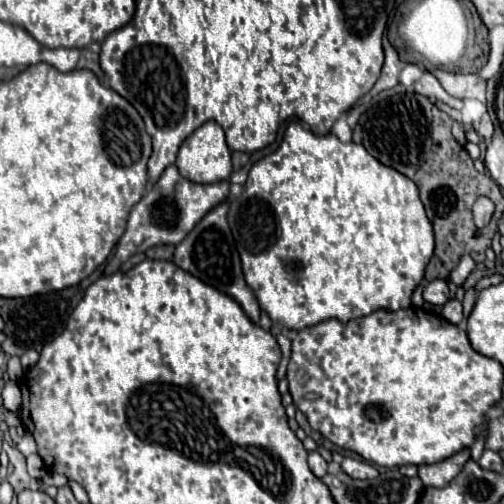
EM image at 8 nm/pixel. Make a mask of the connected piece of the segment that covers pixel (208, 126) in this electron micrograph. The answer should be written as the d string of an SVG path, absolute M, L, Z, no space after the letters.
M206 121L202 127L198 127L182 145L176 157L176 167L180 175L194 183L216 183L222 179L228 179L232 173L232 161L230 161L230 149L224 139L224 129L216 121Z

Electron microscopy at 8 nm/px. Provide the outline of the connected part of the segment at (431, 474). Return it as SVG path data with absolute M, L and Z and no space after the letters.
M462 449L440 463L418 467L418 477L424 483L424 487L446 487L462 471L468 459L470 459L470 451Z

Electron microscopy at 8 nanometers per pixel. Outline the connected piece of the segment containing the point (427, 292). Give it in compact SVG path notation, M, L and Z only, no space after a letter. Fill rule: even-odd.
M434 279L424 289L424 301L432 305L444 305L448 301L448 285L442 279Z

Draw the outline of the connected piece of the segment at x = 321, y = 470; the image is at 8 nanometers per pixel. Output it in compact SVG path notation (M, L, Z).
M312 451L312 453L308 455L308 465L310 465L310 469L312 469L312 473L314 473L316 477L324 477L326 471L328 471L328 463L324 461L324 457L322 457L318 451Z

